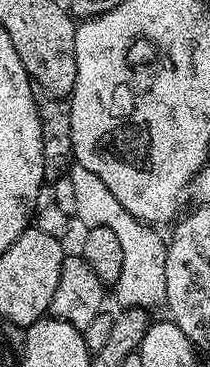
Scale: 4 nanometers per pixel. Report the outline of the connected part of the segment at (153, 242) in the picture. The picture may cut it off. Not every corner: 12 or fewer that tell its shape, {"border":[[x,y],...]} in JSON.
{"border":[[86,167],[69,176],[83,227],[121,242],[115,301],[162,306],[167,241]]}

